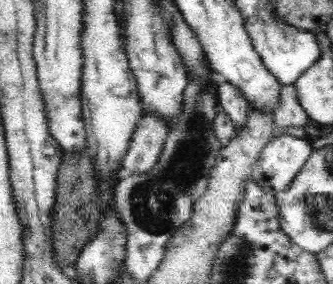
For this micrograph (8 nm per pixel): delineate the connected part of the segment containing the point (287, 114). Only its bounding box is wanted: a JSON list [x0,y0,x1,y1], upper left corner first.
[274,84,309,129]

